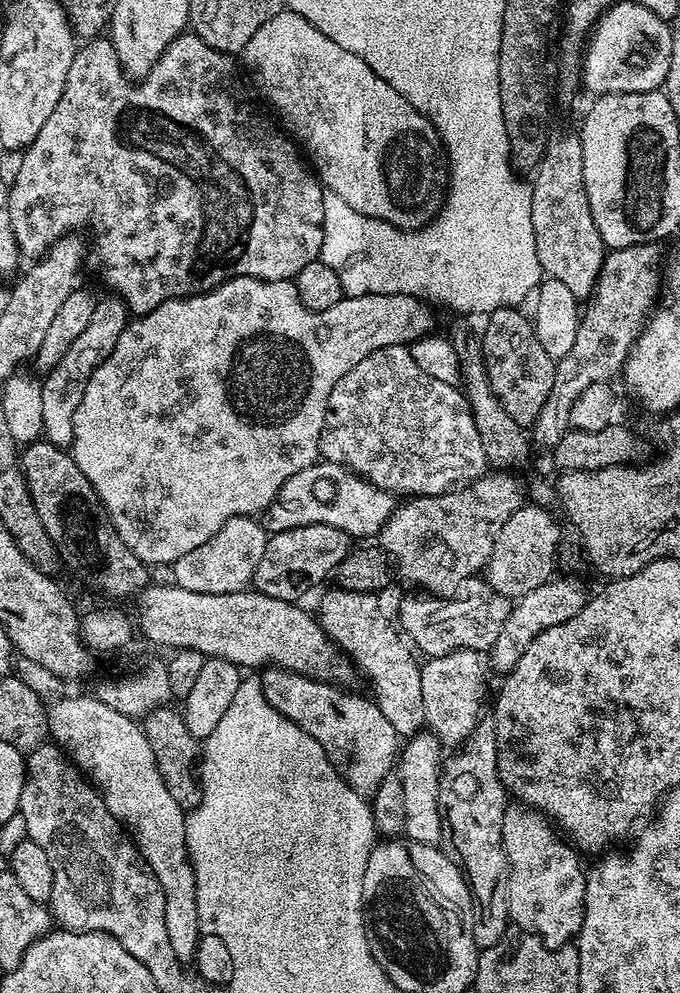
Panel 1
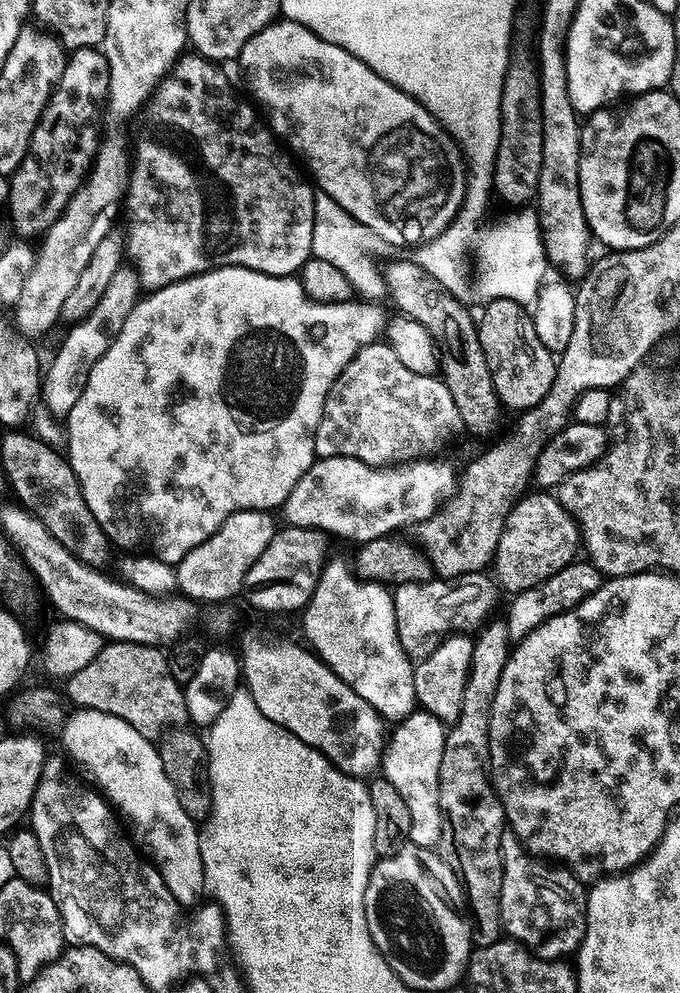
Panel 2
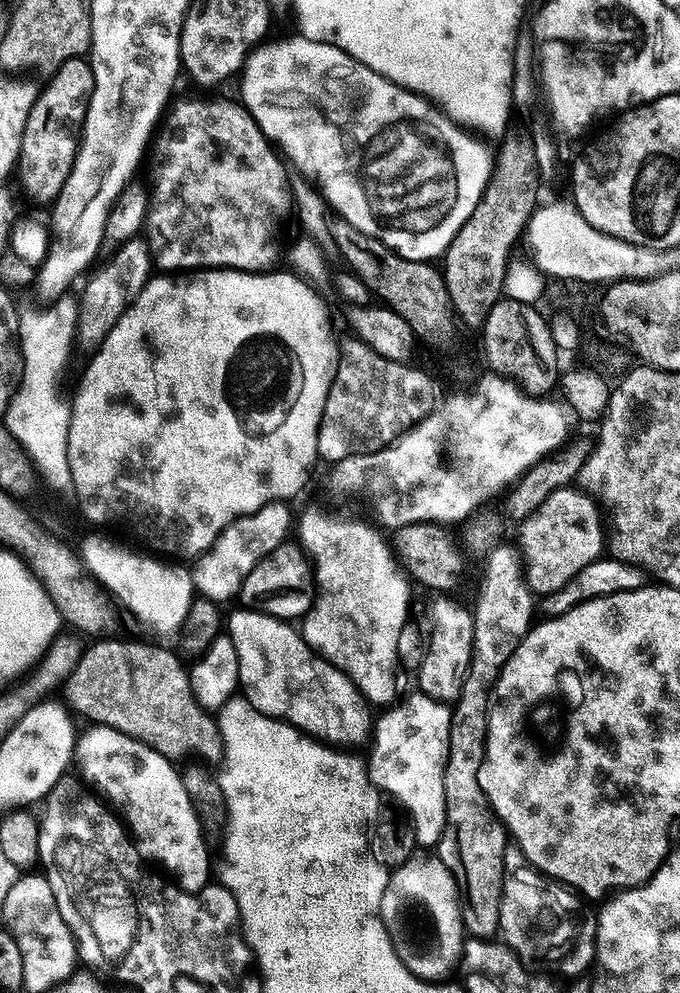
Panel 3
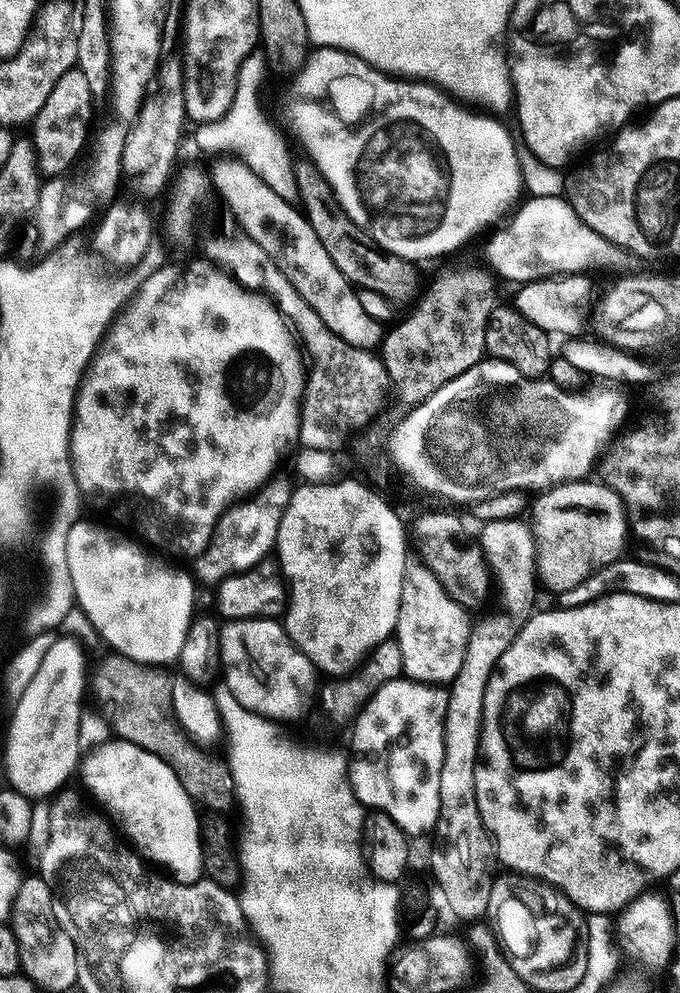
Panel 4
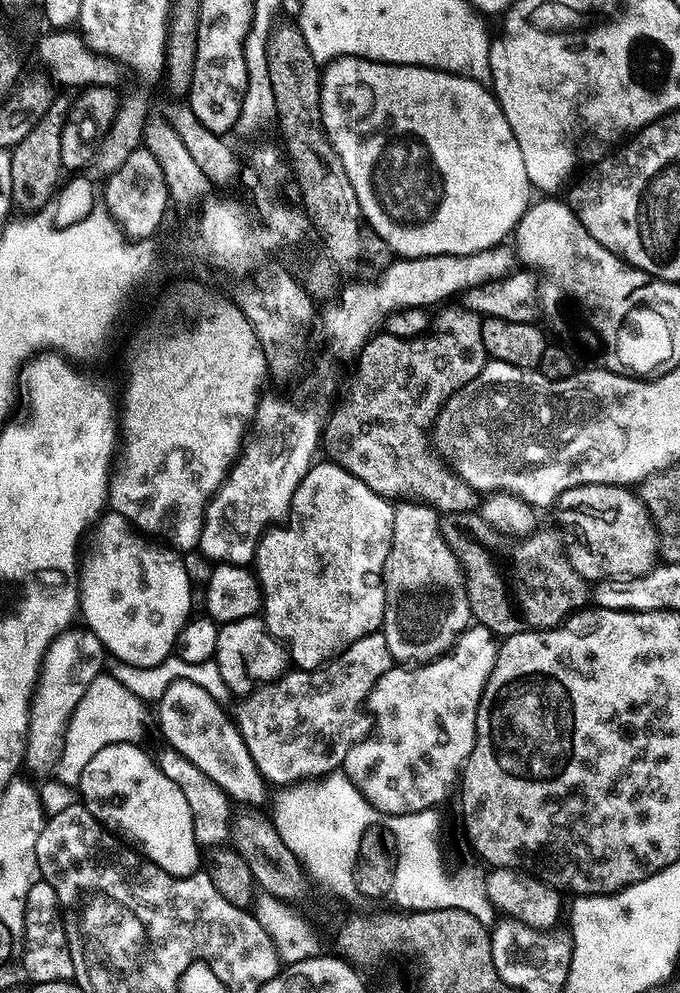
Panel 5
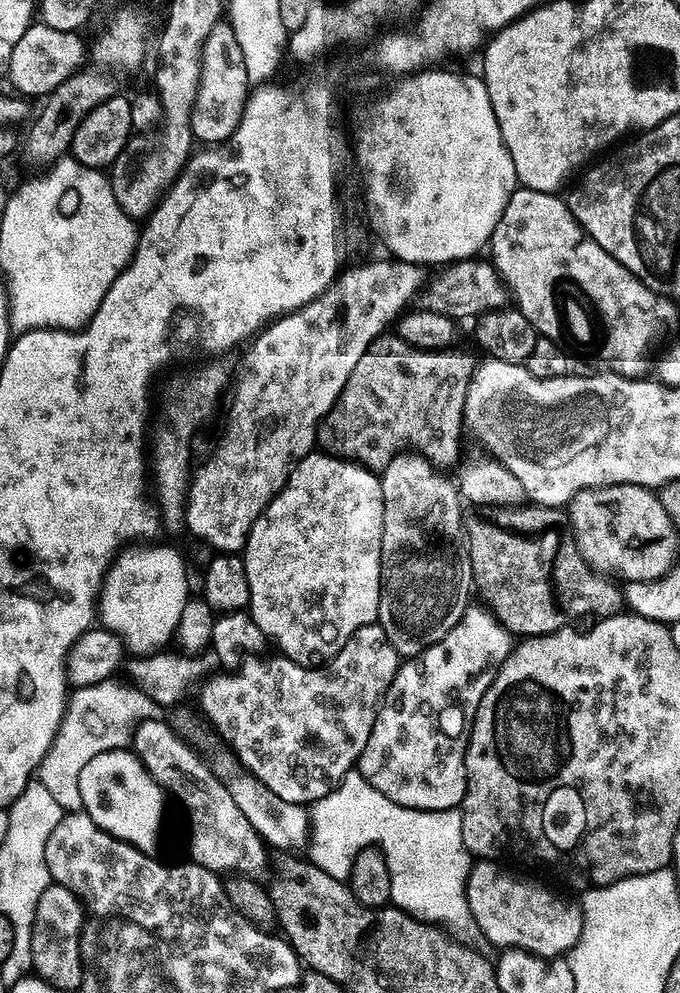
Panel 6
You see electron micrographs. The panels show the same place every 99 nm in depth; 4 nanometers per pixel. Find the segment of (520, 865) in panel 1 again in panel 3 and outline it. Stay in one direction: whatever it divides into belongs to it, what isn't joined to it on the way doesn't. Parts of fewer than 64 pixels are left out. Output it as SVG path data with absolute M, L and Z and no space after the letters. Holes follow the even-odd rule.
M523 866L516 873L509 875L504 881L504 892L500 896L500 927L499 935L503 943L507 944L519 956L523 964L534 962L533 972L543 973L552 967L553 973L559 974L562 966L566 970L578 970L581 963L592 964L596 954L596 916L585 901L571 888L533 870Z

